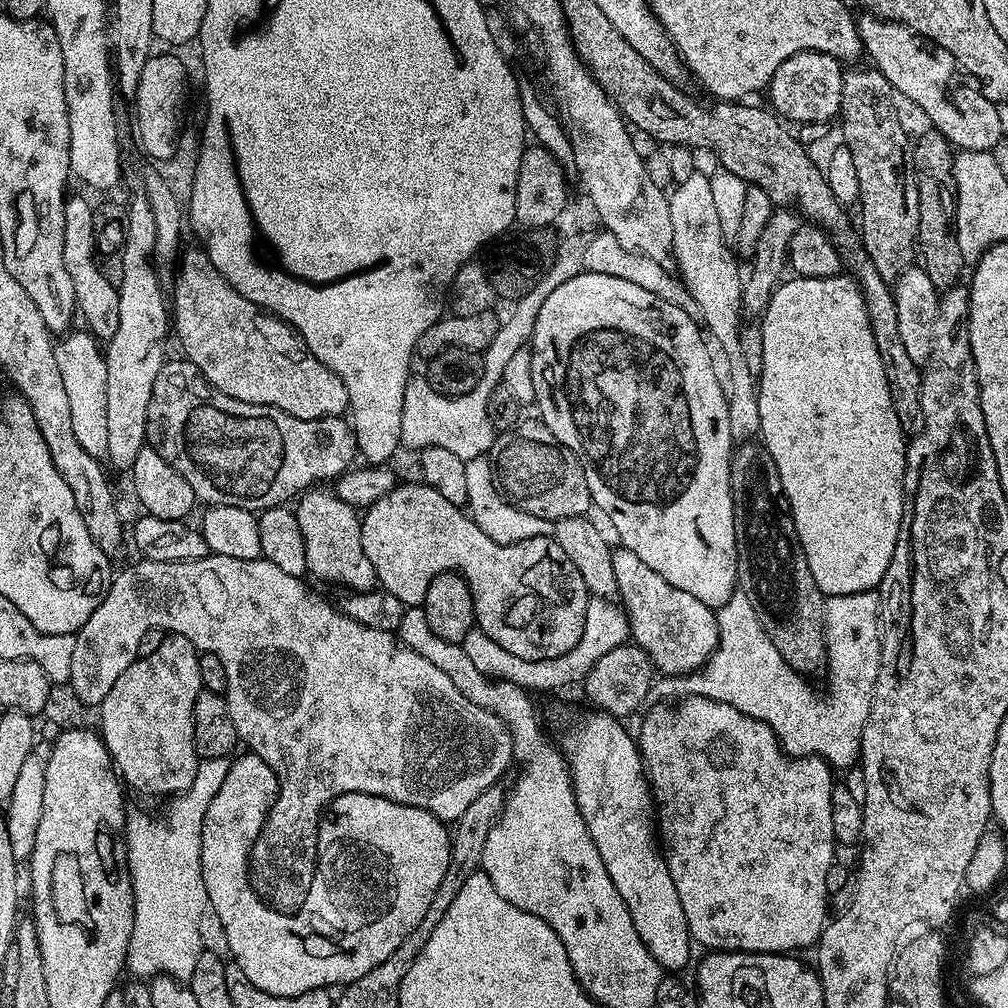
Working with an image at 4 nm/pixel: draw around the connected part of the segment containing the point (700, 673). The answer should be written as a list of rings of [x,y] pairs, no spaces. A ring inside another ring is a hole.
[[[739,590],[733,592],[731,598],[729,598],[721,608],[715,609],[715,613],[716,621],[718,622],[718,646],[716,647],[716,651],[713,652],[710,659],[704,663],[703,668],[688,673],[686,678],[661,679],[661,684],[660,681],[658,684],[658,692],[660,688],[662,695],[672,696],[671,698],[680,698],[687,694],[690,696],[705,696],[706,698],[717,700],[718,702],[726,702],[730,706],[734,706],[734,710],[742,710],[742,714],[766,722],[766,726],[770,726],[774,730],[774,734],[780,739],[780,747],[793,758],[797,756],[819,756],[820,759],[827,760],[829,765],[836,770],[839,770],[839,768],[848,768],[851,764],[855,765],[860,759],[860,743],[856,740],[856,734],[858,734],[858,730],[864,730],[864,727],[862,727],[860,722],[866,722],[866,718],[868,717],[867,714],[862,712],[862,710],[860,710],[860,714],[858,714],[858,712],[854,714],[854,710],[856,710],[854,706],[852,706],[852,714],[850,714],[850,716],[848,716],[846,710],[840,710],[840,712],[838,712],[838,706],[836,706],[836,708],[834,708],[834,706],[830,708],[830,704],[826,704],[826,694],[821,694],[815,687],[812,687],[808,692],[792,692],[792,690],[804,690],[804,687],[807,686],[809,681],[801,676],[800,673],[793,670],[793,668],[786,662],[786,658],[782,658],[782,654],[778,654],[774,642],[770,642],[770,638],[762,630],[762,626],[758,622],[758,614],[754,614],[754,606],[750,606],[750,598],[746,598],[744,592]]]

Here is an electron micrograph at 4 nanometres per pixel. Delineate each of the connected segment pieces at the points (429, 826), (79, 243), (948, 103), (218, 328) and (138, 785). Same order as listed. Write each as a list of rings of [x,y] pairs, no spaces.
[[[251,754],[243,755],[237,755],[232,760],[232,765],[226,778],[222,781],[222,786],[218,786],[218,794],[214,794],[214,802],[210,802],[210,810],[206,810],[206,818],[202,822],[202,846],[200,847],[202,850],[200,859],[202,882],[206,886],[210,912],[211,915],[214,914],[220,919],[224,940],[228,943],[229,950],[232,951],[231,959],[240,967],[245,980],[258,986],[258,990],[266,990],[266,994],[275,996],[297,996],[306,994],[306,990],[315,988],[331,989],[332,984],[350,985],[358,978],[362,978],[362,974],[370,974],[370,970],[374,970],[374,966],[386,962],[386,958],[390,958],[390,954],[394,954],[394,950],[398,950],[398,946],[402,946],[402,942],[406,942],[406,938],[415,930],[418,922],[422,922],[422,918],[426,918],[426,914],[430,911],[430,902],[434,902],[434,894],[438,890],[438,886],[442,886],[442,878],[446,878],[446,866],[450,866],[452,838],[449,825],[438,819],[434,813],[422,810],[418,806],[399,804],[393,800],[370,794],[358,794],[357,792],[342,794],[328,805],[324,815],[320,818],[317,830],[316,872],[313,874],[313,882],[309,893],[306,894],[305,902],[295,916],[291,916],[288,920],[281,918],[280,915],[268,912],[268,908],[260,905],[260,900],[256,900],[256,896],[252,896],[252,892],[248,892],[248,880],[244,880],[244,856],[248,856],[248,844],[252,844],[252,836],[256,836],[256,828],[260,828],[260,820],[264,820],[264,808],[268,808],[268,800],[273,800],[280,791],[280,783],[274,770],[270,770],[270,766],[266,762],[262,762],[262,758]]]
[[[69,195],[64,202],[64,233],[62,234],[62,258],[66,262],[66,270],[70,273],[70,278],[74,282],[74,298],[79,315],[84,315],[87,331],[91,332],[97,340],[107,342],[118,330],[118,294],[119,287],[114,283],[113,277],[96,261],[96,251],[98,245],[94,238],[94,204],[84,196]]]
[[[864,14],[864,17],[859,17],[858,27],[864,53],[867,59],[872,59],[869,60],[871,67],[884,75],[893,92],[917,104],[924,111],[925,118],[932,123],[929,125],[943,134],[953,149],[992,152],[995,144],[1001,142],[1003,132],[997,105],[982,94],[976,94],[972,104],[964,104],[961,108],[952,101],[952,71],[957,71],[958,65],[948,51],[929,46],[911,28],[894,20]]]
[[[195,247],[179,257],[176,289],[170,292],[170,312],[174,317],[175,339],[176,336],[180,339],[180,348],[184,351],[181,353],[191,364],[198,366],[200,375],[222,394],[238,402],[274,406],[294,418],[317,420],[327,416],[344,416],[348,412],[348,395],[346,386],[342,386],[342,378],[338,378],[334,370],[314,358],[292,325],[238,294],[238,290],[234,290],[234,286],[230,286],[230,282],[218,274],[214,262],[210,262],[203,247]]]
[[[165,635],[164,641],[154,650],[154,654],[140,656],[114,682],[110,694],[98,705],[100,712],[99,735],[108,753],[112,755],[113,765],[123,783],[129,789],[141,792],[144,796],[164,796],[171,798],[187,790],[194,782],[198,757],[194,746],[194,702],[202,691],[198,662],[200,653],[184,636]]]

